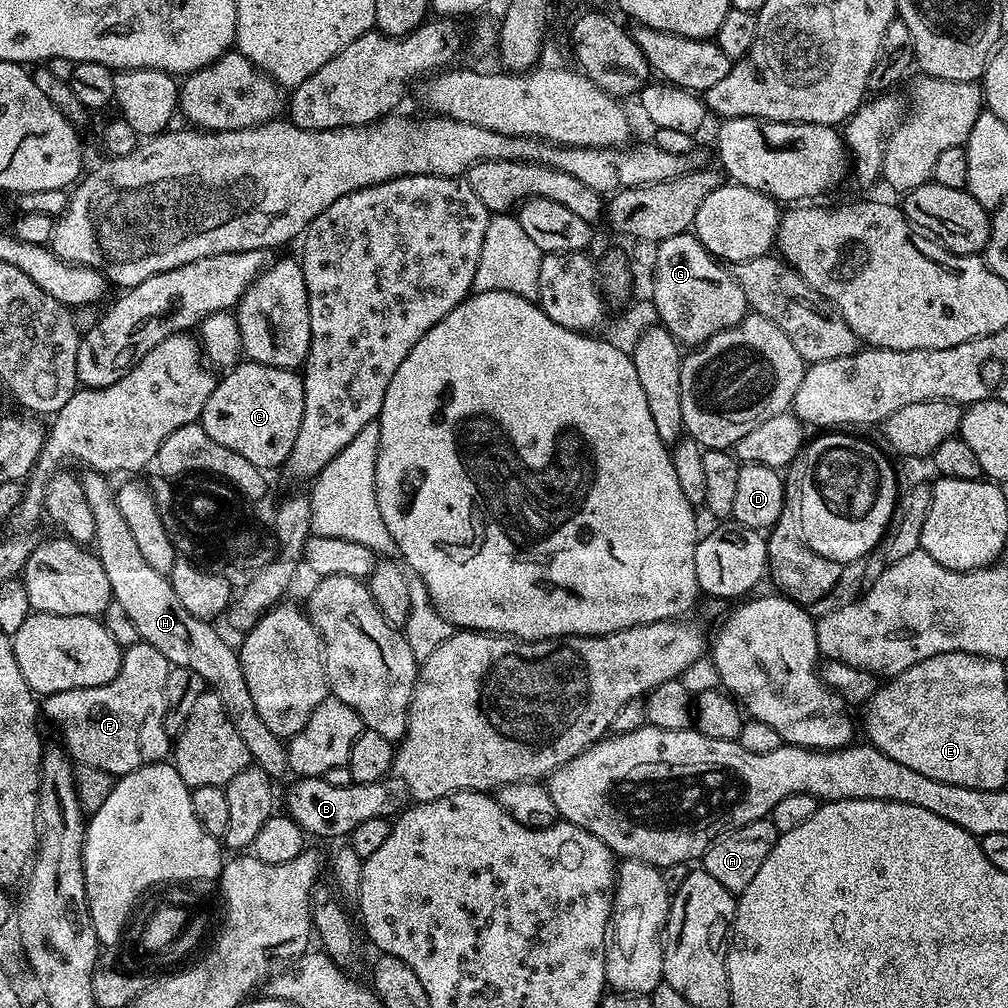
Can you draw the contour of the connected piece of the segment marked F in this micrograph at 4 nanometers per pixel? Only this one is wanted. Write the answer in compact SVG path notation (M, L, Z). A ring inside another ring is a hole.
M146 643L135 644L123 649L120 669L110 682L93 688L75 688L65 692L55 692L43 697L42 716L60 731L64 739L63 751L77 765L94 766L106 770L112 777L119 778L138 770L147 764L158 764L170 752L170 737L164 725L164 691L170 665L161 652Z

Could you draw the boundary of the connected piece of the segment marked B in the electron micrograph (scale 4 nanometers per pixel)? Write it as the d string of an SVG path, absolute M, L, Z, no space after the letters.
M301 776L295 781L292 793L288 796L287 815L298 822L298 826L304 828L309 837L312 836L344 836L351 837L354 826L359 826L361 822L366 822L369 818L378 818L379 816L395 817L397 813L405 807L406 793L399 783L391 782L387 779L369 784L351 784L350 786L330 786L322 776Z

